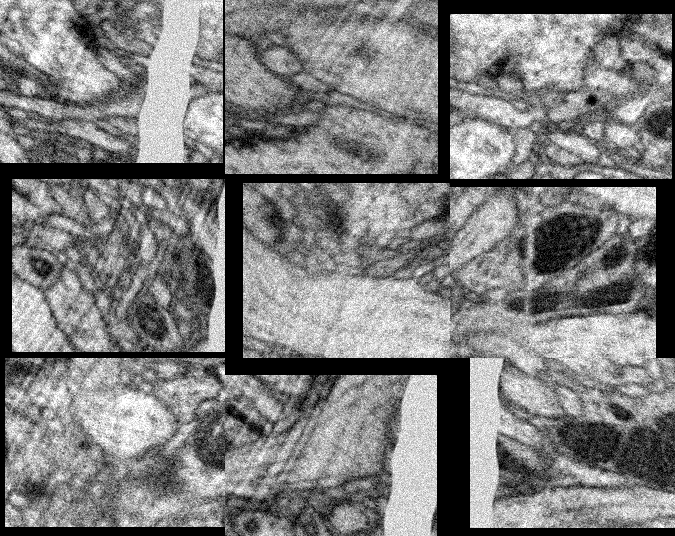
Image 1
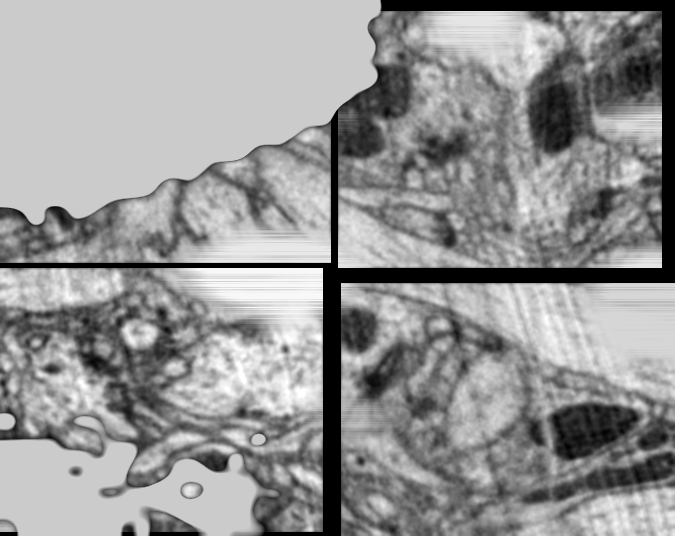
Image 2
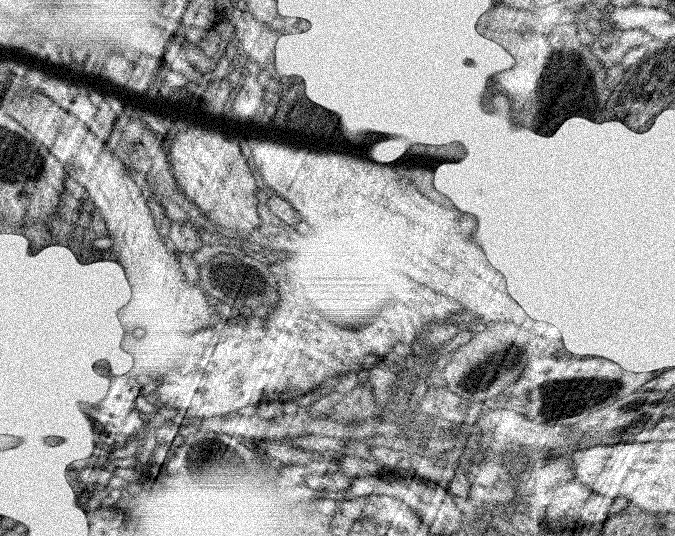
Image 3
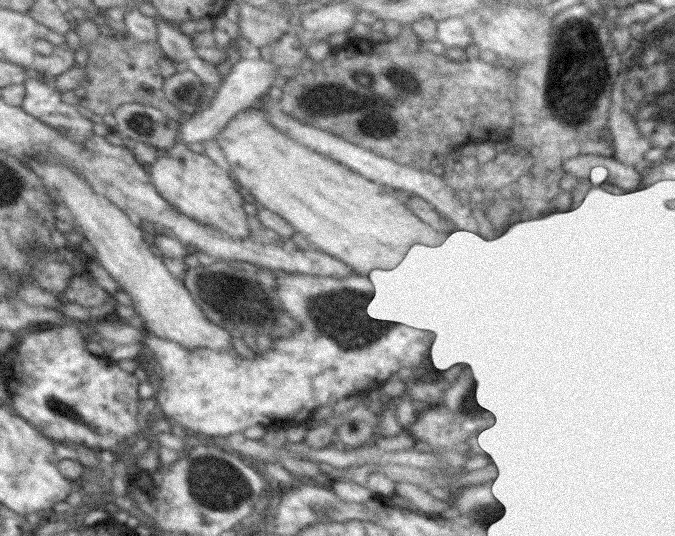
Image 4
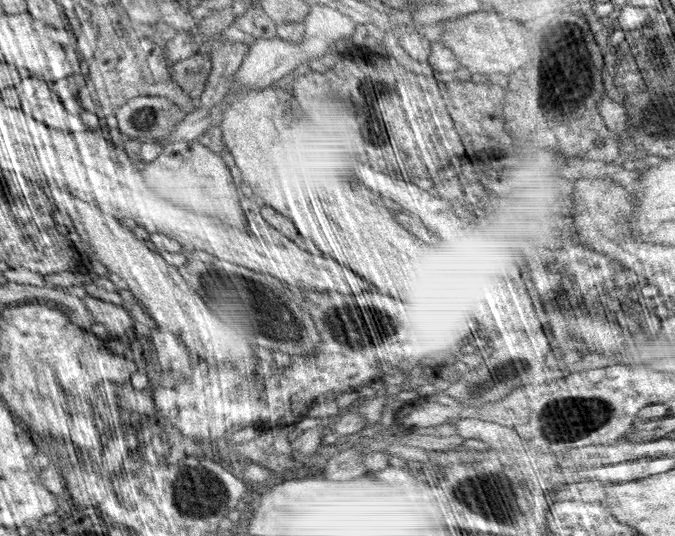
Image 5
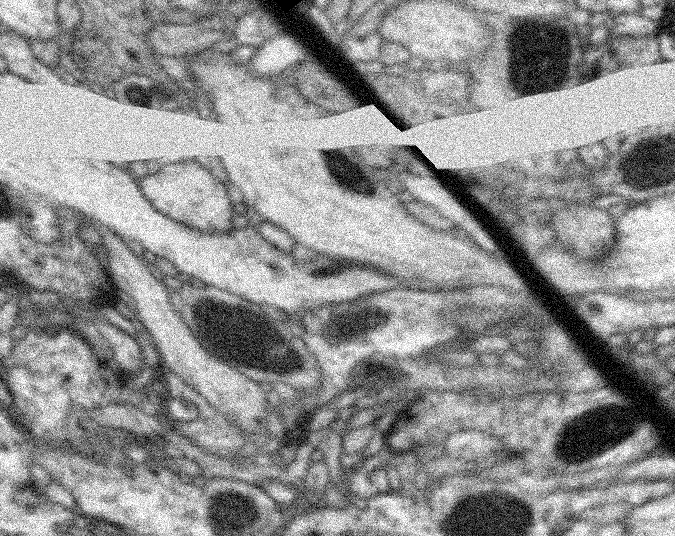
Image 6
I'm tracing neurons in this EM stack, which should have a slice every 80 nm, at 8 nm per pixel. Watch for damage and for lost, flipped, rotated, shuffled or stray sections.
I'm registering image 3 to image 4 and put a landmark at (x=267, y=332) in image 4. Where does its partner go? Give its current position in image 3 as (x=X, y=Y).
(x=268, y=312)

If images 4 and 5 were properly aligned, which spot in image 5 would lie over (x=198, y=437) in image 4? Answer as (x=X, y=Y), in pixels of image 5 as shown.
(x=187, y=445)

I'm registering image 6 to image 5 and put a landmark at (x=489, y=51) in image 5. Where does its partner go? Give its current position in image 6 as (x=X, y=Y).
(x=447, y=42)

